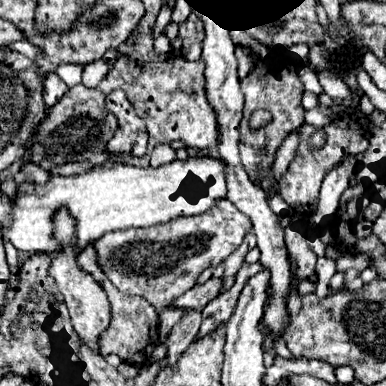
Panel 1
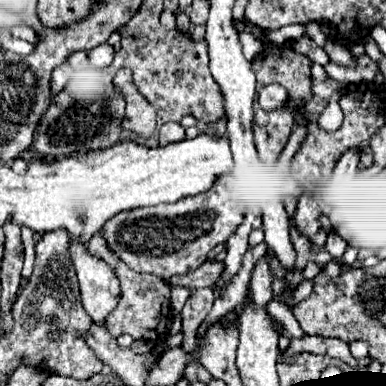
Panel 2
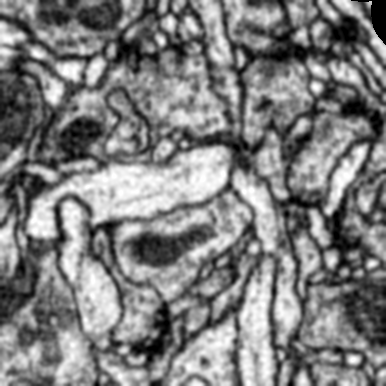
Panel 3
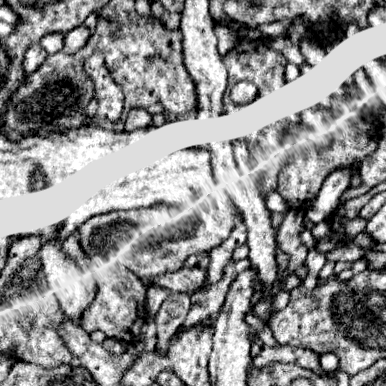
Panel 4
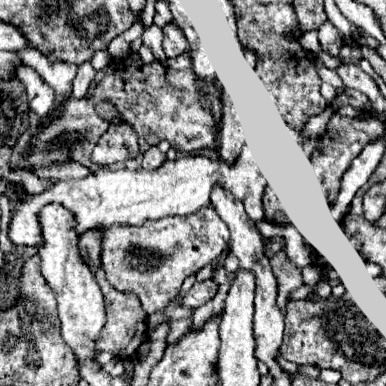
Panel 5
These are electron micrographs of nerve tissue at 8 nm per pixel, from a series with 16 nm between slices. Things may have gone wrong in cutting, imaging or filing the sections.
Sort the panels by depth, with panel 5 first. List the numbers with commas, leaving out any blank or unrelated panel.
5, 3, 1, 4, 2

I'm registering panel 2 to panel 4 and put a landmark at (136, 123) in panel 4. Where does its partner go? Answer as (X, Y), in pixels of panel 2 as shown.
(170, 137)

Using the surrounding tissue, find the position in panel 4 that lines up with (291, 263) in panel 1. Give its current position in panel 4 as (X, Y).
(280, 259)

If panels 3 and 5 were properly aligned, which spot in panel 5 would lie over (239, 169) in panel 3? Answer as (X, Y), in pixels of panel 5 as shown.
(218, 186)

